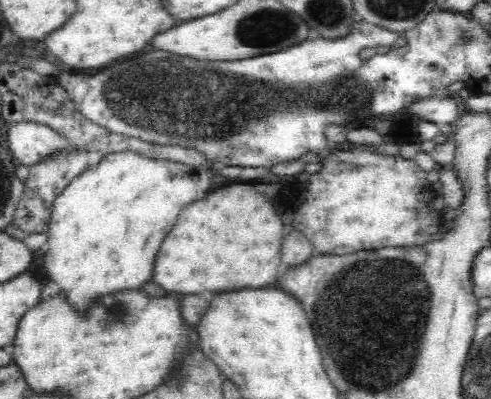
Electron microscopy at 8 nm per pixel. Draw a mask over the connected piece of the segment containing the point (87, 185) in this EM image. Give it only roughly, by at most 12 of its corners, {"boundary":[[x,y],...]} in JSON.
{"boundary":[[104,155],[57,194],[45,273],[86,314],[142,290],[193,166]]}

